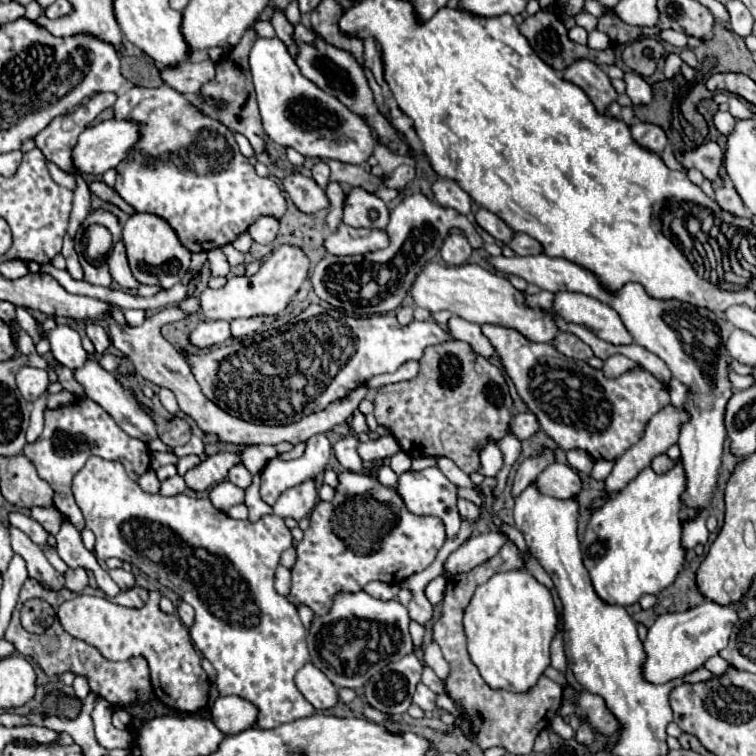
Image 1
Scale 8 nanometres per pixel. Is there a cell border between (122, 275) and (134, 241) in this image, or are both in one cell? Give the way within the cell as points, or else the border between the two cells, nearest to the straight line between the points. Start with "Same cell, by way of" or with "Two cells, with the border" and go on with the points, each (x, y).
Two cells, with the border (122, 240), (126, 249), (127, 259), (131, 271), (133, 272), (135, 279), (137, 279), (137, 281), (139, 281), (140, 284)

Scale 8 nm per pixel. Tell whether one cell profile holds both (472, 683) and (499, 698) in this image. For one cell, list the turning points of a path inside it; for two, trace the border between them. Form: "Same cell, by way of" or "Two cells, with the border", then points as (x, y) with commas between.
Same cell, by way of (480, 702)

